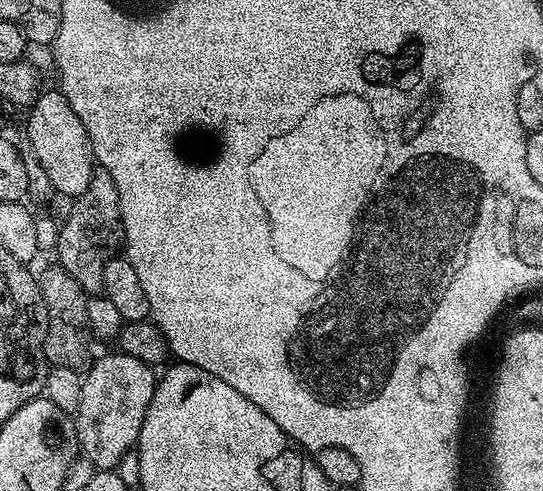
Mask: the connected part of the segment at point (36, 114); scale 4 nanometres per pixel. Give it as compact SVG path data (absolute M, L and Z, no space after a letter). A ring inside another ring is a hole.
M59 89L47 90L37 97L34 105L27 111L26 137L34 148L38 164L46 168L46 176L50 176L53 191L57 195L75 196L86 192L86 184L90 184L94 169L92 141L82 120L78 120L74 108L70 108L70 100L66 100L66 96Z

